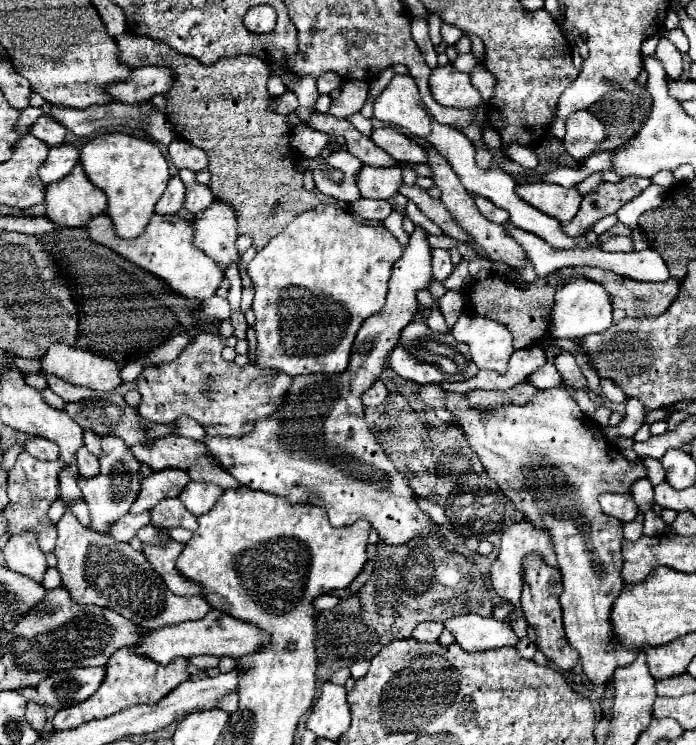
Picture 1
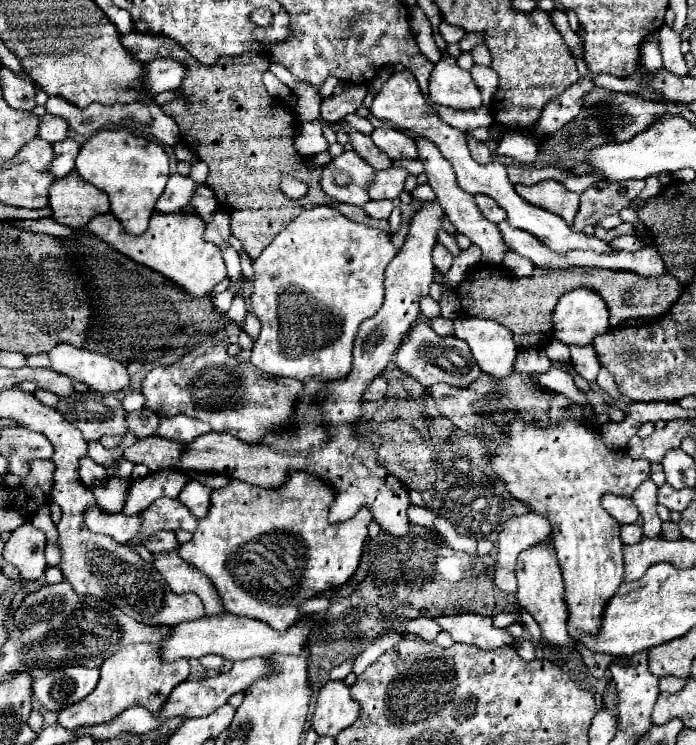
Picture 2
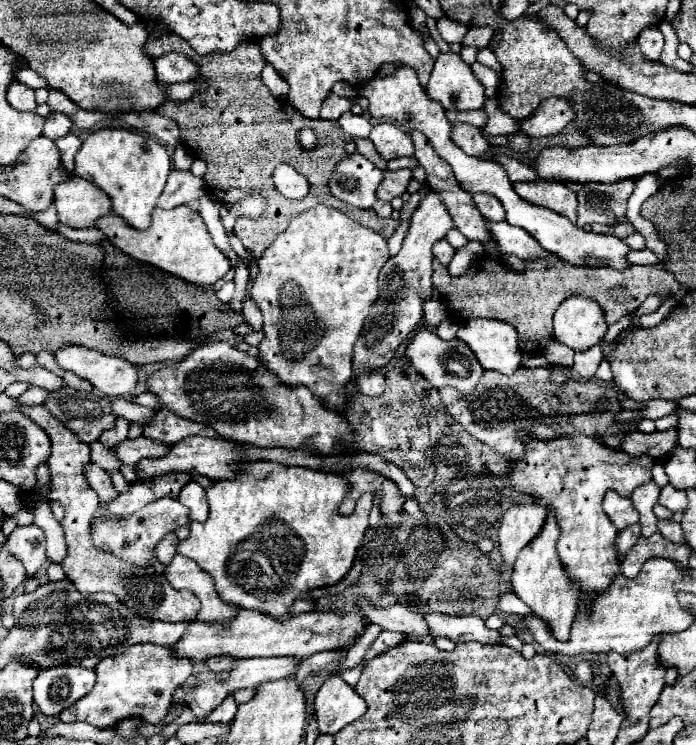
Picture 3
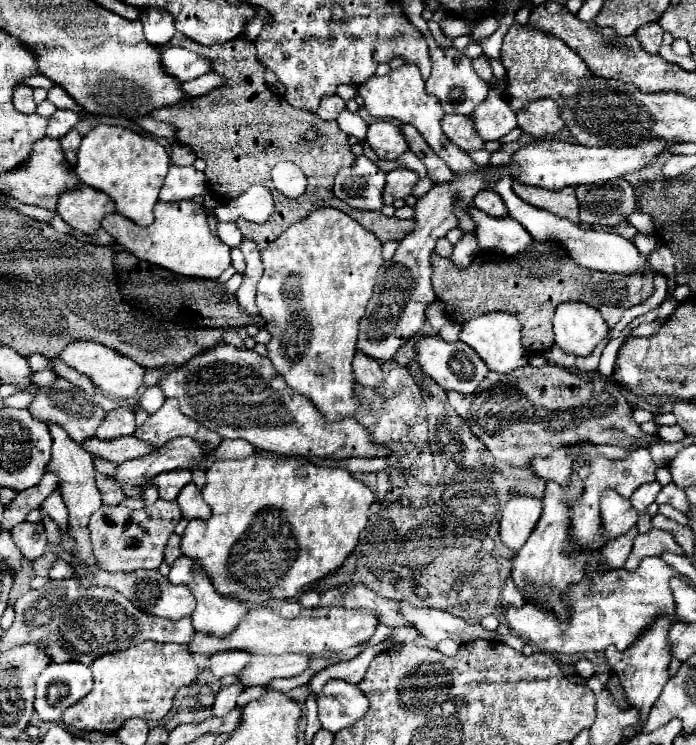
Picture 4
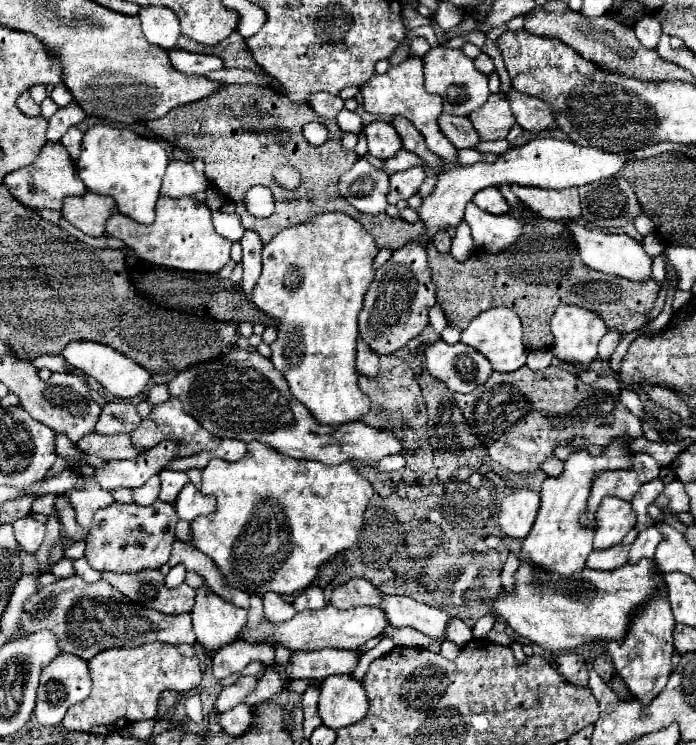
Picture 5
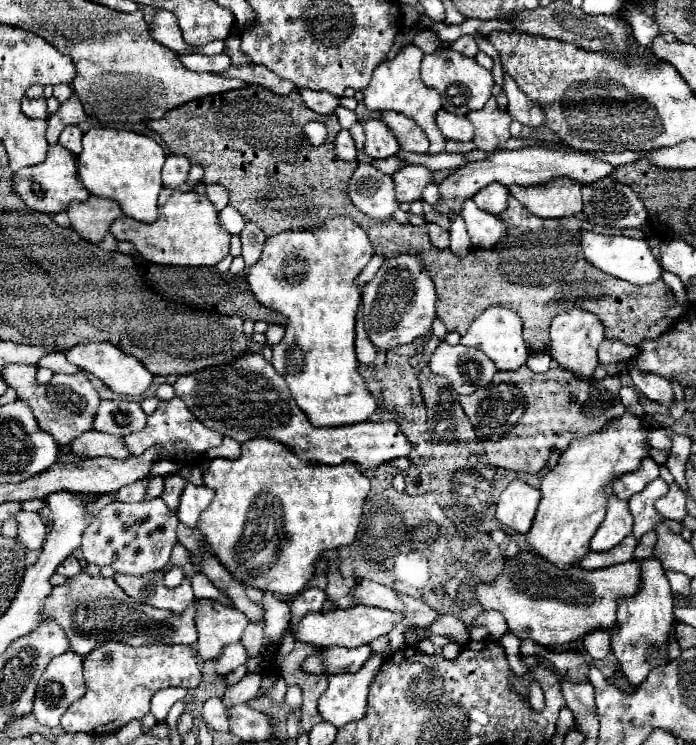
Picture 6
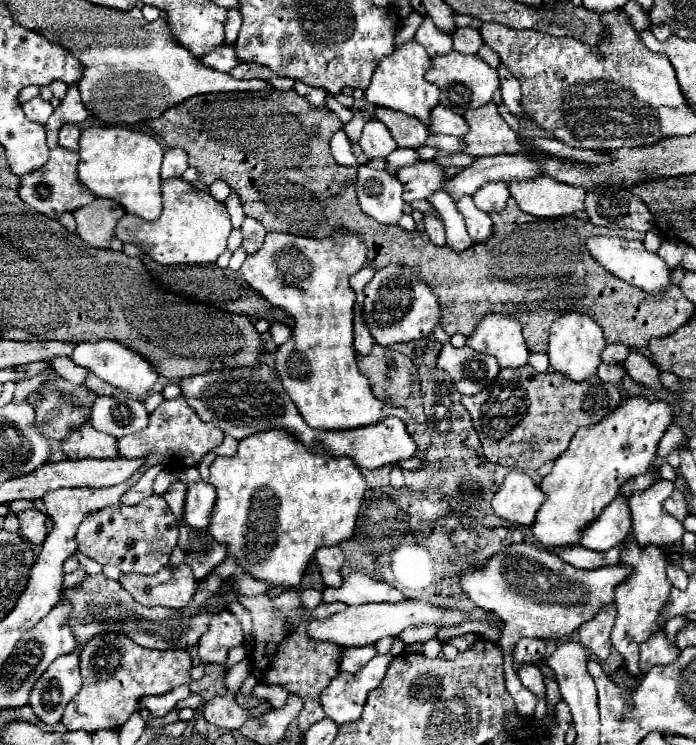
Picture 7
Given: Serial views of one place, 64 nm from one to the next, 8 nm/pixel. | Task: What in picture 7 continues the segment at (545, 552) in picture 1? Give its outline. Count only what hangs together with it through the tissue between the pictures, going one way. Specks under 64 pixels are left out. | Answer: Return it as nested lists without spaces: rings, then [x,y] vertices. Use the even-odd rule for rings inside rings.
[[[510,470],[492,498],[492,508],[500,518],[512,524],[530,526],[534,524],[536,512],[540,510],[542,502],[544,494],[532,482],[532,478],[520,470]]]

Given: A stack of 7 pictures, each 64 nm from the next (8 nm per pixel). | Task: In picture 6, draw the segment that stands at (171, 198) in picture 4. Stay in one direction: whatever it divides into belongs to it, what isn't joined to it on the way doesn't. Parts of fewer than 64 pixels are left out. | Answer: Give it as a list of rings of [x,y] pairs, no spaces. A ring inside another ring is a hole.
[[[170,154],[166,156],[164,168],[162,168],[162,182],[170,188],[188,188],[186,174],[190,170],[190,160],[186,156]]]

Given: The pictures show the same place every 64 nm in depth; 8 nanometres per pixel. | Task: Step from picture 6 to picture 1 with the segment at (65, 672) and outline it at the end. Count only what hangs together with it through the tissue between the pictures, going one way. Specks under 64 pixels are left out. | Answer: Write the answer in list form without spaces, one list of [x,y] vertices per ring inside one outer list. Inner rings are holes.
[[[70,668],[50,674],[36,686],[36,692],[44,704],[54,710],[72,706],[90,698],[104,678],[104,668]]]

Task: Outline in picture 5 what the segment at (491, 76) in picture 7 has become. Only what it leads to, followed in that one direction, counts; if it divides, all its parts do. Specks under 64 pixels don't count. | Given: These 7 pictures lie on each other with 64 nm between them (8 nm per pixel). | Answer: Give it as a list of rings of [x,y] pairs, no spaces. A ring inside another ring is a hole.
[[[444,46],[430,48],[424,56],[424,86],[428,92],[442,96],[444,112],[454,116],[468,116],[470,112],[482,108],[490,96],[488,76],[474,66],[474,60],[464,56],[462,50],[452,50]]]

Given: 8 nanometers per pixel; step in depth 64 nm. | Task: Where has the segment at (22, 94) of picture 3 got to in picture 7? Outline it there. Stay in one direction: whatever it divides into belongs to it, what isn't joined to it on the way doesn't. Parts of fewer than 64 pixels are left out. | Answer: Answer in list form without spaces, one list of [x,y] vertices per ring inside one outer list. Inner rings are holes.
[[[40,96],[32,98],[32,100],[26,102],[22,108],[24,108],[24,114],[28,116],[28,120],[38,122],[38,124],[46,124],[48,118],[50,118],[50,114],[52,114],[52,110],[54,110],[52,104],[46,102],[46,100],[42,100]]]

